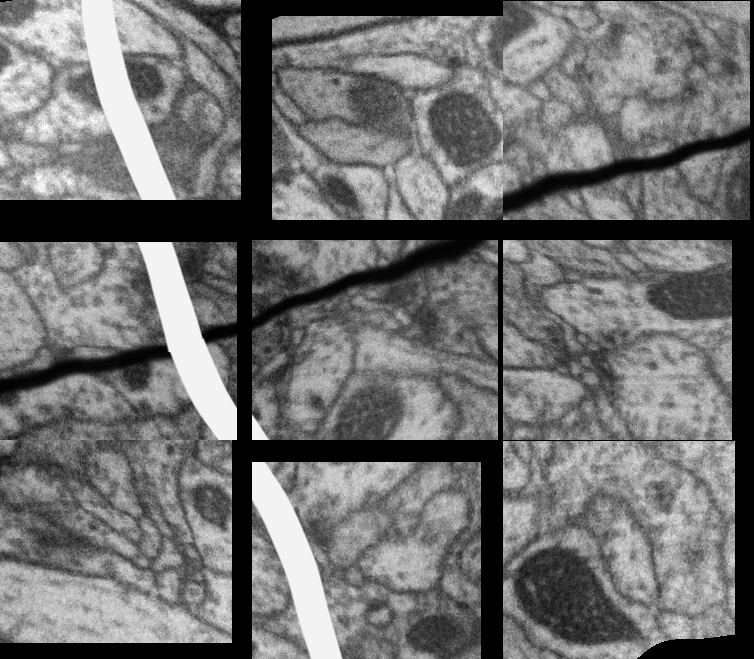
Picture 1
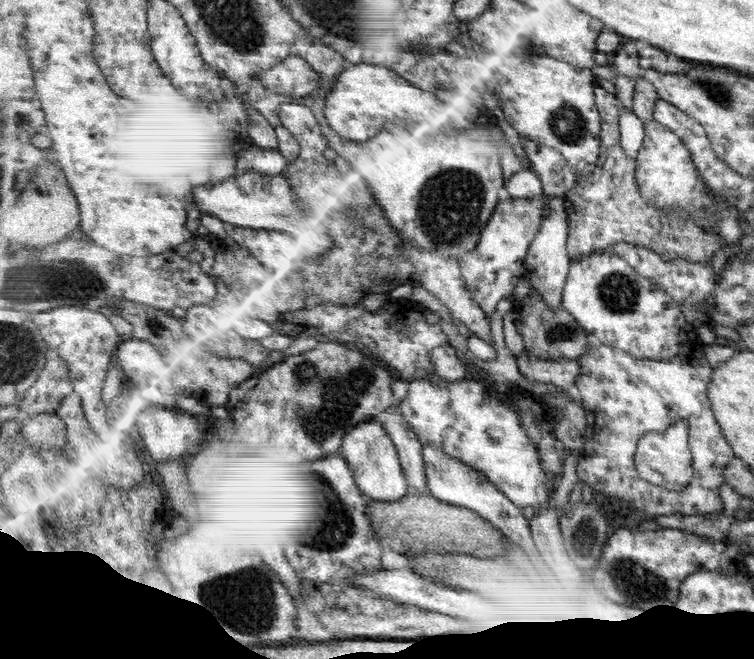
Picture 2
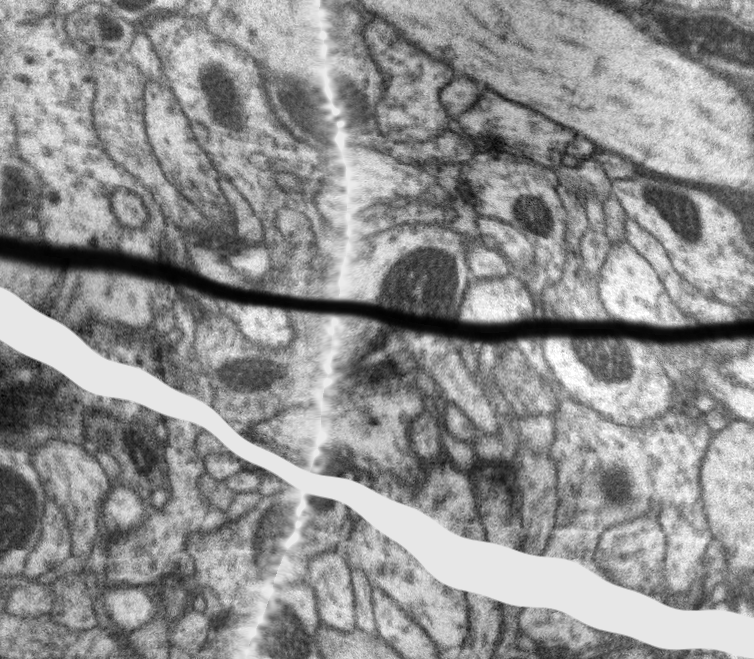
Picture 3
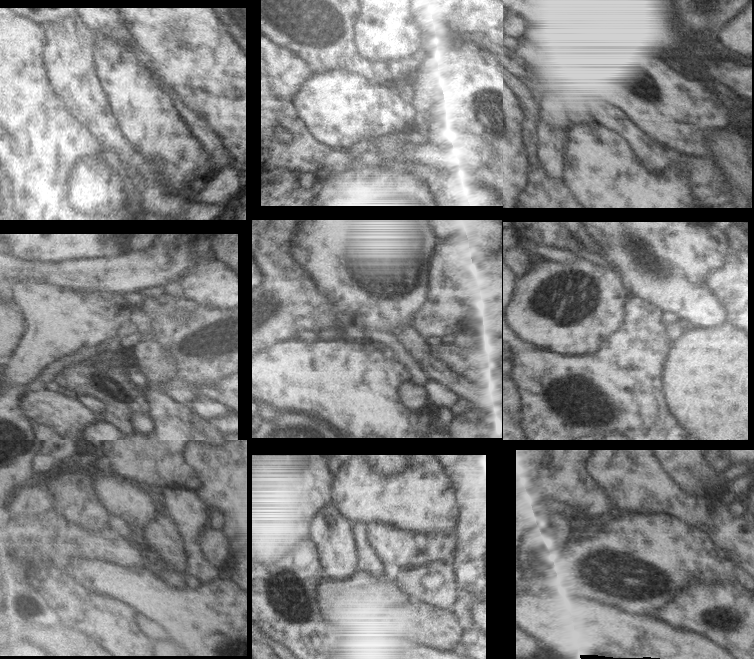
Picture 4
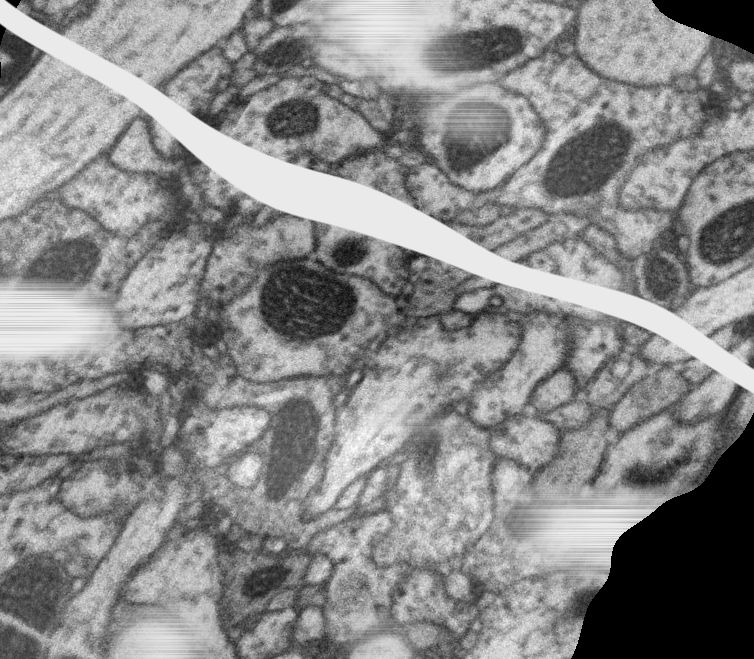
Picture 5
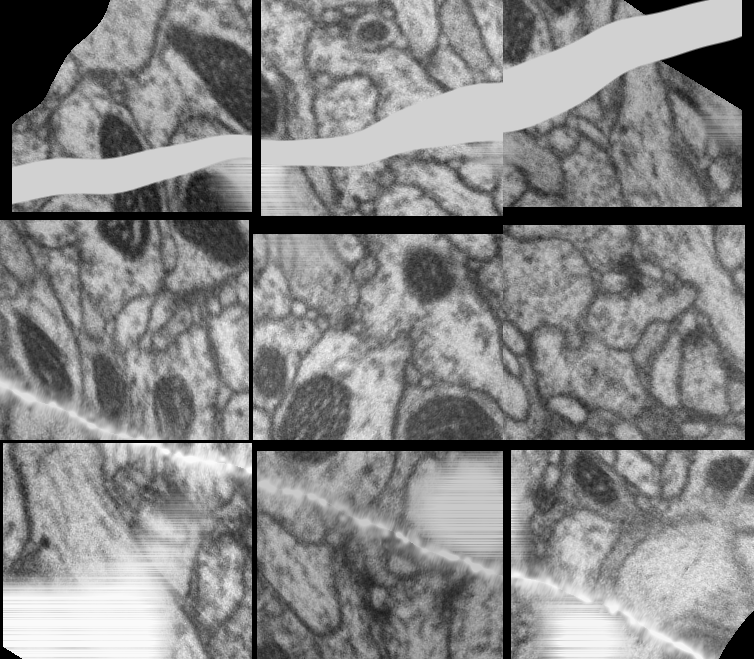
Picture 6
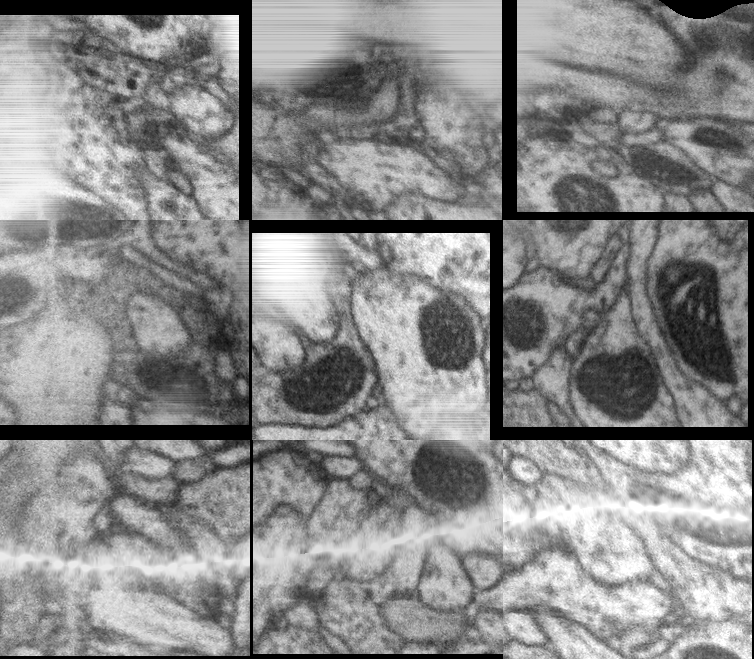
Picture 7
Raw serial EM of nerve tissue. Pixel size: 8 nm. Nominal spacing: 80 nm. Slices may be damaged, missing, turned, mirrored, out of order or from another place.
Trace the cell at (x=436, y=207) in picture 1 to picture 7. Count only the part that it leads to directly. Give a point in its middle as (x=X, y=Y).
(x=445, y=585)

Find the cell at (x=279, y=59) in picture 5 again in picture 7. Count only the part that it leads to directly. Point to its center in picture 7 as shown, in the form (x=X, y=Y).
(x=667, y=165)

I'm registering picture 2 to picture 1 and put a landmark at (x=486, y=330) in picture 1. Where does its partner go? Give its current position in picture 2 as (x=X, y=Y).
(x=325, y=259)

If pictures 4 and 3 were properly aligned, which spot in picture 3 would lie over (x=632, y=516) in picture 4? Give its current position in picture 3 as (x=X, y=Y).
(x=603, y=652)

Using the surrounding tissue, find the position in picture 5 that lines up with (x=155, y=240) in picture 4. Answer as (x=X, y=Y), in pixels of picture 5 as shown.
(x=161, y=450)

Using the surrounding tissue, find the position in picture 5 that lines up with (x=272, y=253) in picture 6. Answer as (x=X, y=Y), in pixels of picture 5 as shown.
(x=476, y=200)

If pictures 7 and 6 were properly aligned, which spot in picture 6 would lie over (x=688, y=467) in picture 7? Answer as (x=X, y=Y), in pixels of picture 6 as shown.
(x=193, y=106)

